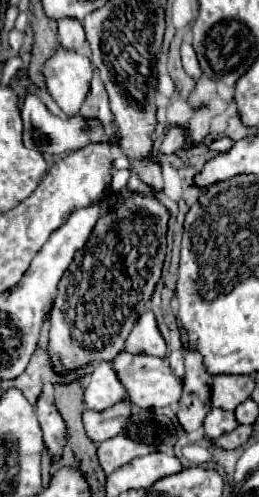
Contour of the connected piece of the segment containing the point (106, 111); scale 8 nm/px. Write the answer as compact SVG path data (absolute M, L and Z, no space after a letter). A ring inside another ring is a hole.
M94 70L92 86L90 86L90 92L86 94L86 100L80 108L80 114L84 114L84 118L100 118L102 122L112 122L108 92L104 88L104 82L100 80L98 70Z

